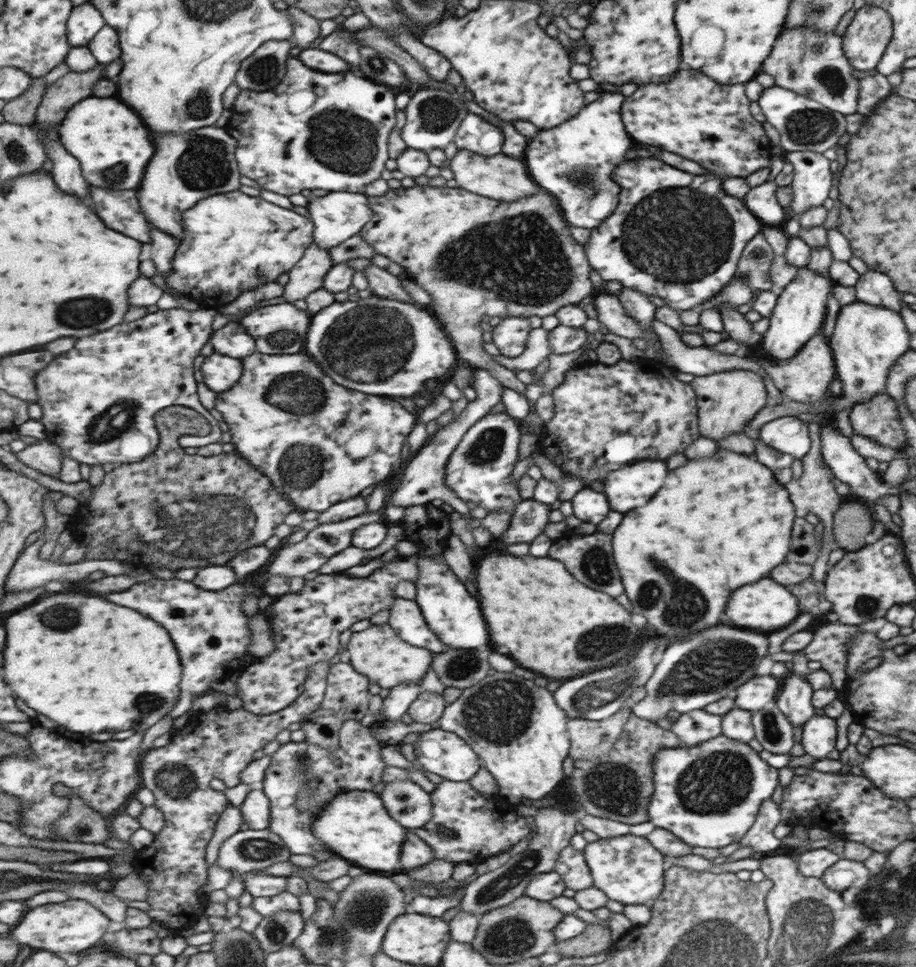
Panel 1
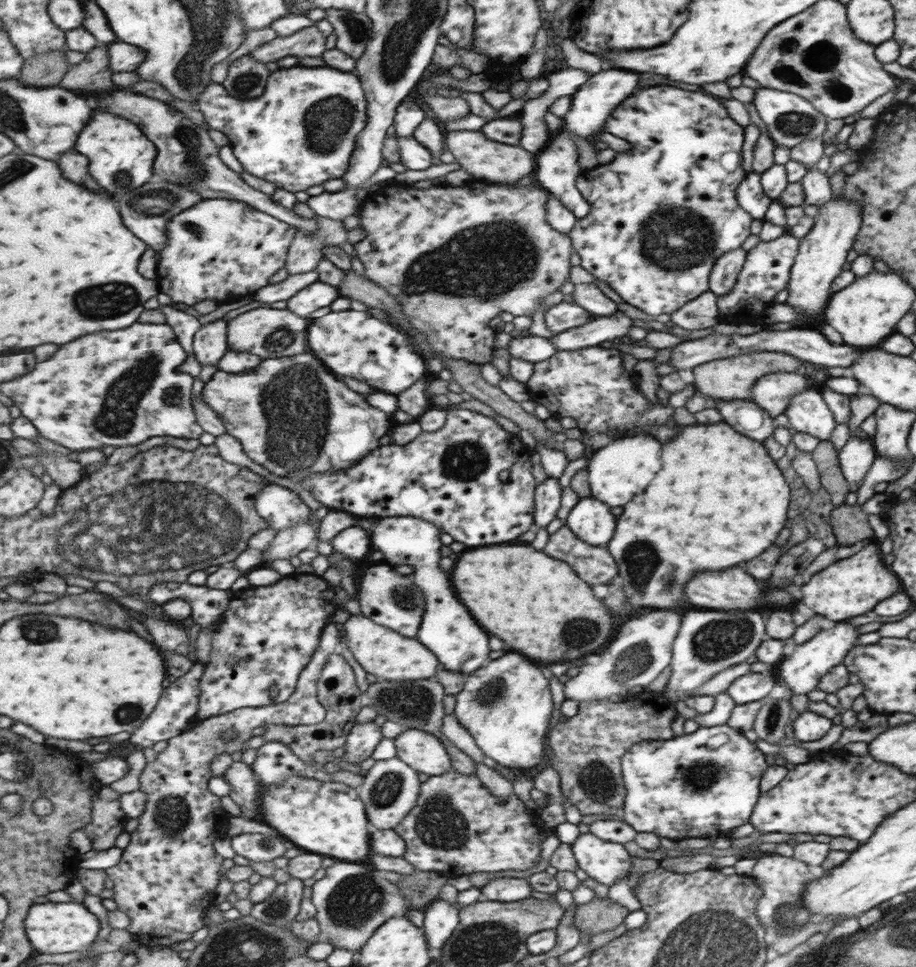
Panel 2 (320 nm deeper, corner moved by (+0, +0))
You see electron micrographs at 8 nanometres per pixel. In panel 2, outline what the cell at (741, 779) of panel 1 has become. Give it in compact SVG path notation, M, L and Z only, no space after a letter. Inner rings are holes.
M719 725L697 727L694 732L665 742L642 741L631 745L620 758L619 767L625 785L621 820L636 832L652 832L659 838L680 841L721 837L719 834L730 834L737 826L749 822L767 762L742 733ZM717 734L726 734L727 742L709 748L707 738Z

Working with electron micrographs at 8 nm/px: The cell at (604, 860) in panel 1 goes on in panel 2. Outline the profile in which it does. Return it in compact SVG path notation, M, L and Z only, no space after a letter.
M579 833L570 849L577 868L594 881L611 886L628 876L631 868L629 854L622 843L607 842L594 834Z

